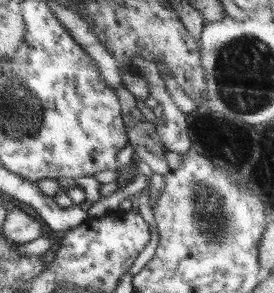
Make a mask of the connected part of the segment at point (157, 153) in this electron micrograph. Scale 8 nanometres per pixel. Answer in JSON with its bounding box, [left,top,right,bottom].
[115,84,182,174]

